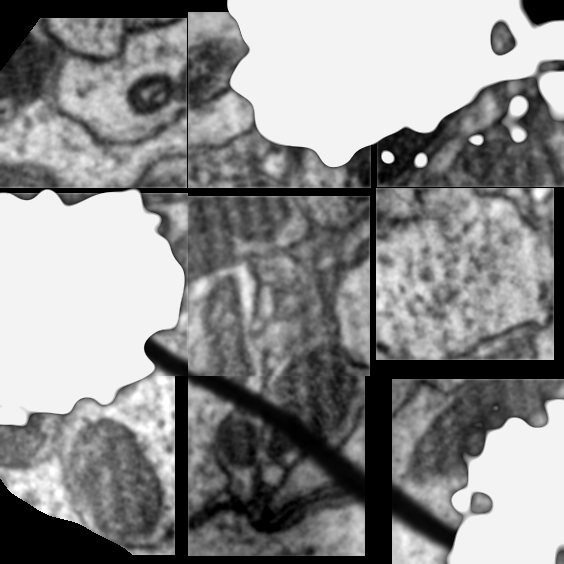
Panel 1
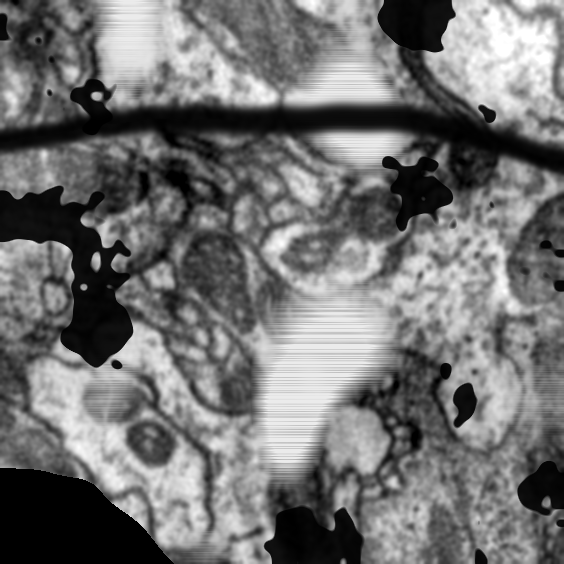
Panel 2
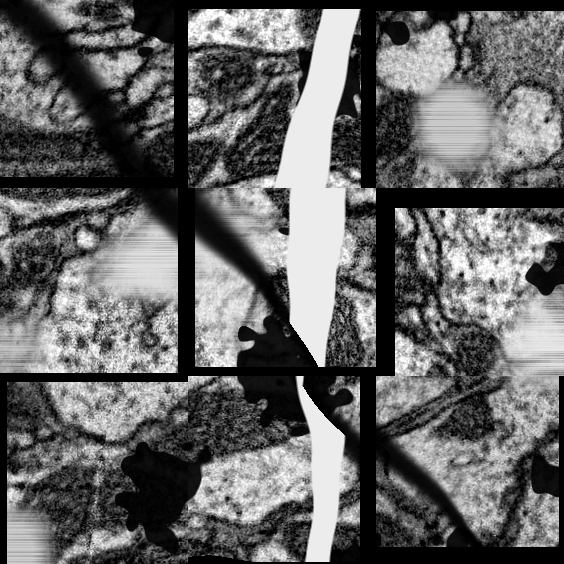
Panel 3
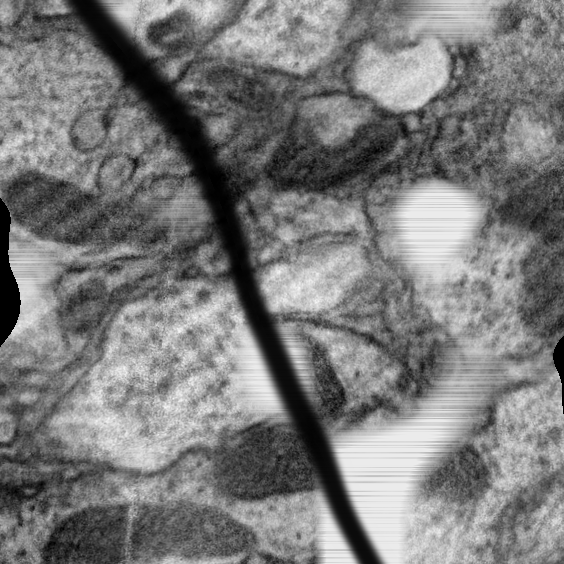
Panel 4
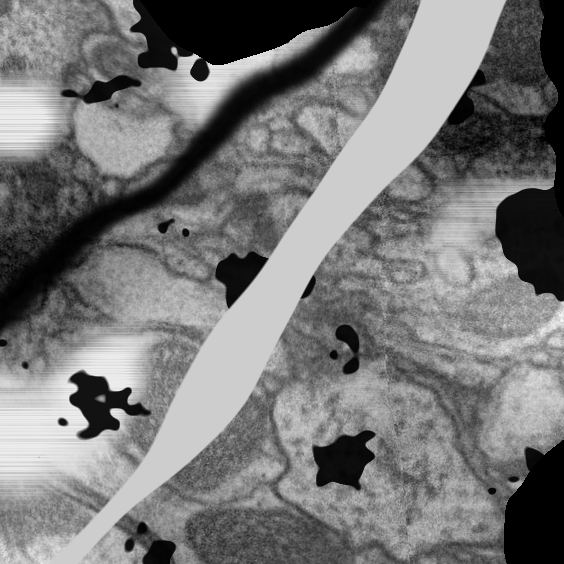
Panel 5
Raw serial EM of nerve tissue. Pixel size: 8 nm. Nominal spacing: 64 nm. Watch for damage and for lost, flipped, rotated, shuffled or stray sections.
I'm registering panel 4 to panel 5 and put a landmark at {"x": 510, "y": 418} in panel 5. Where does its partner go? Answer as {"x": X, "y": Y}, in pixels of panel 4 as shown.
{"x": 45, "y": 327}

